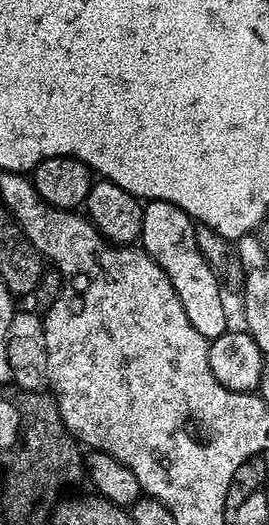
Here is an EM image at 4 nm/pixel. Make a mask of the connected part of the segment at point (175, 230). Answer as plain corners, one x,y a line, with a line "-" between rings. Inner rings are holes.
150,200
142,207
143,226
141,227
140,247
171,278
171,286
175,286
175,294
179,294
179,302
183,302
183,310
187,313
191,326
203,334
207,341
213,341
228,331
226,316
220,294
223,284
217,281
218,273
214,271
207,259
203,258
199,246
196,245
195,221
179,206
162,200

